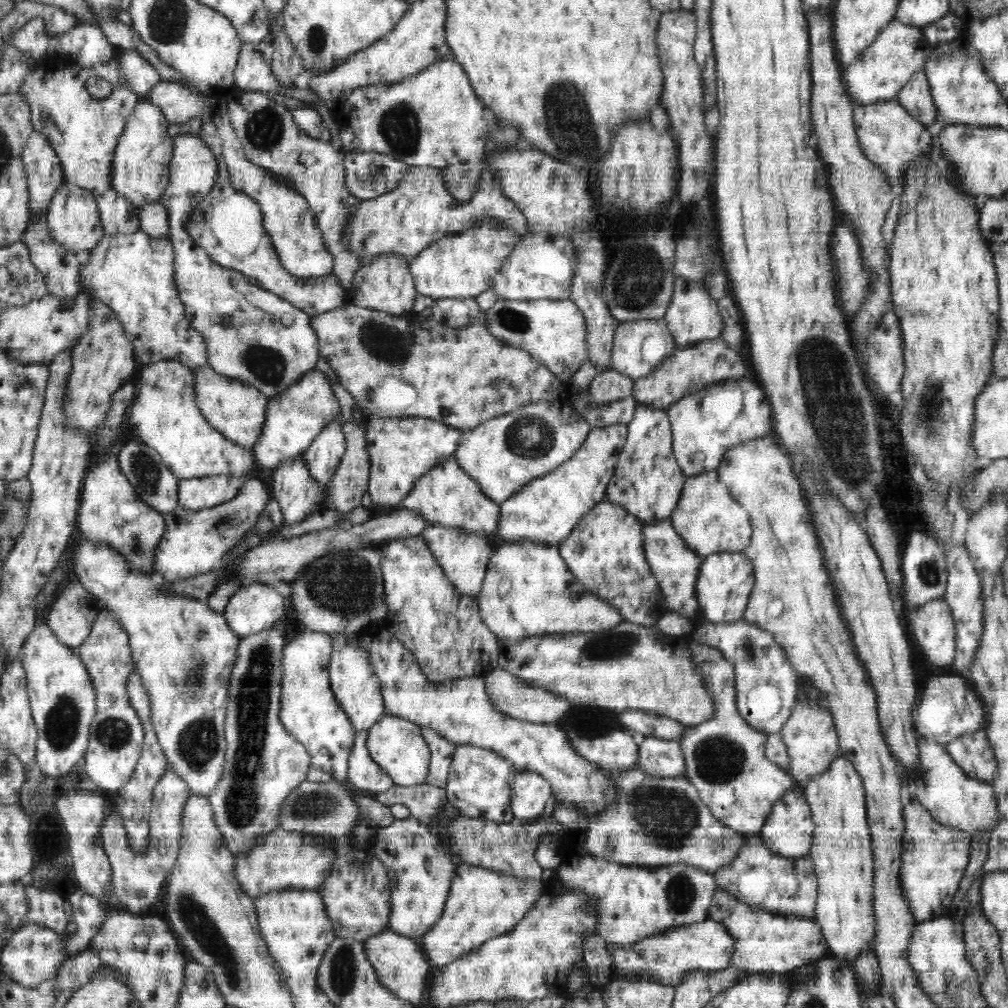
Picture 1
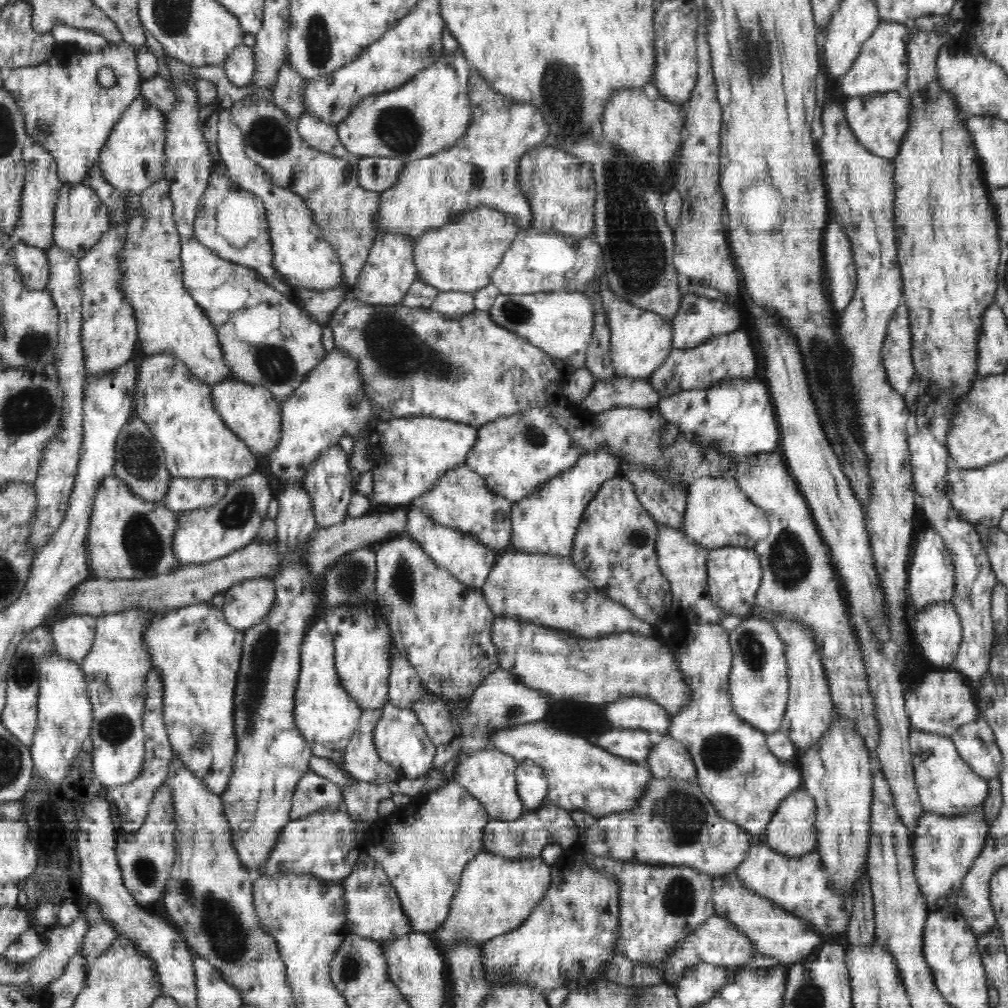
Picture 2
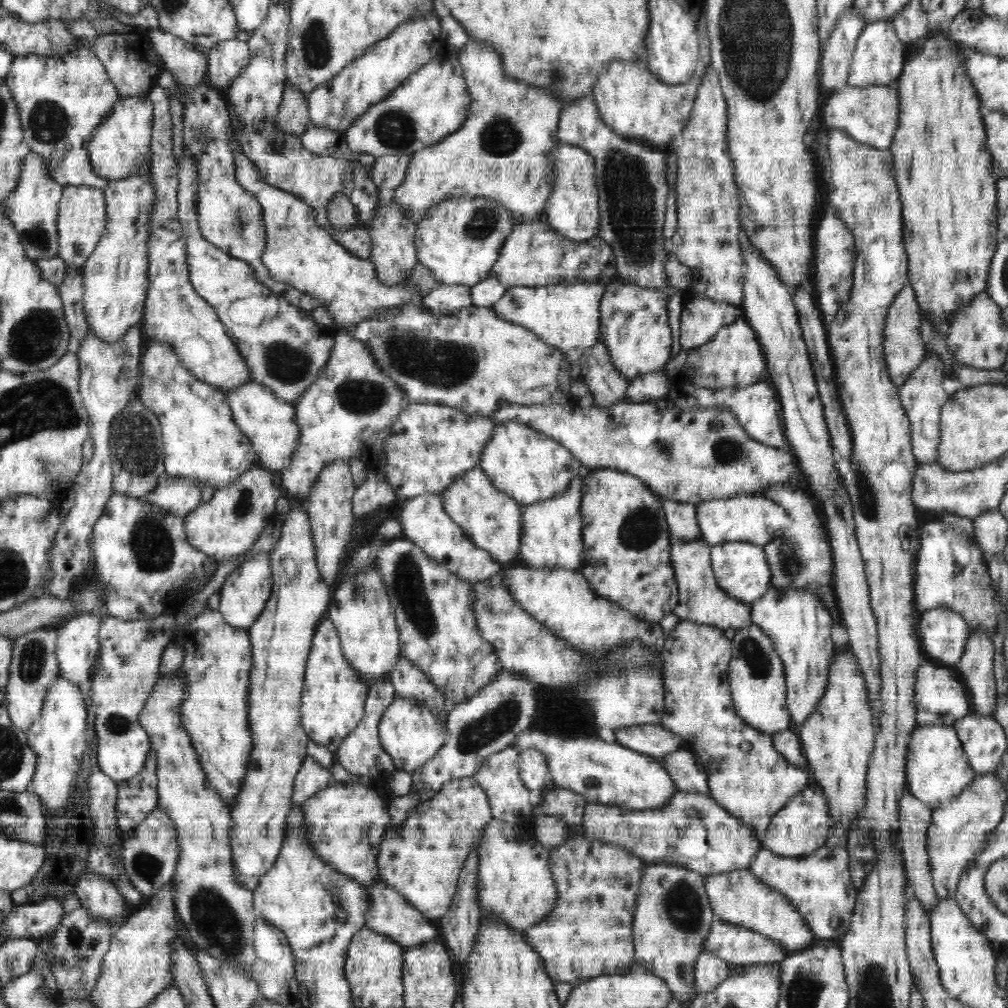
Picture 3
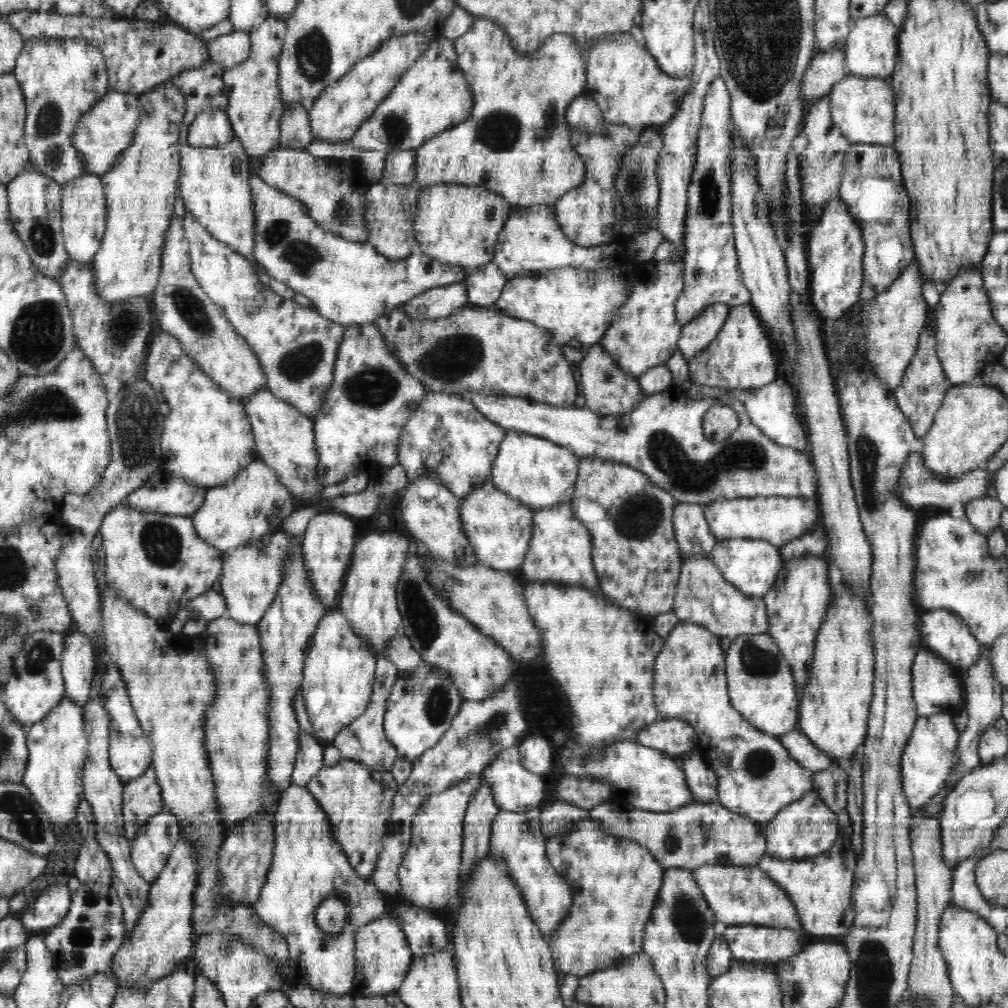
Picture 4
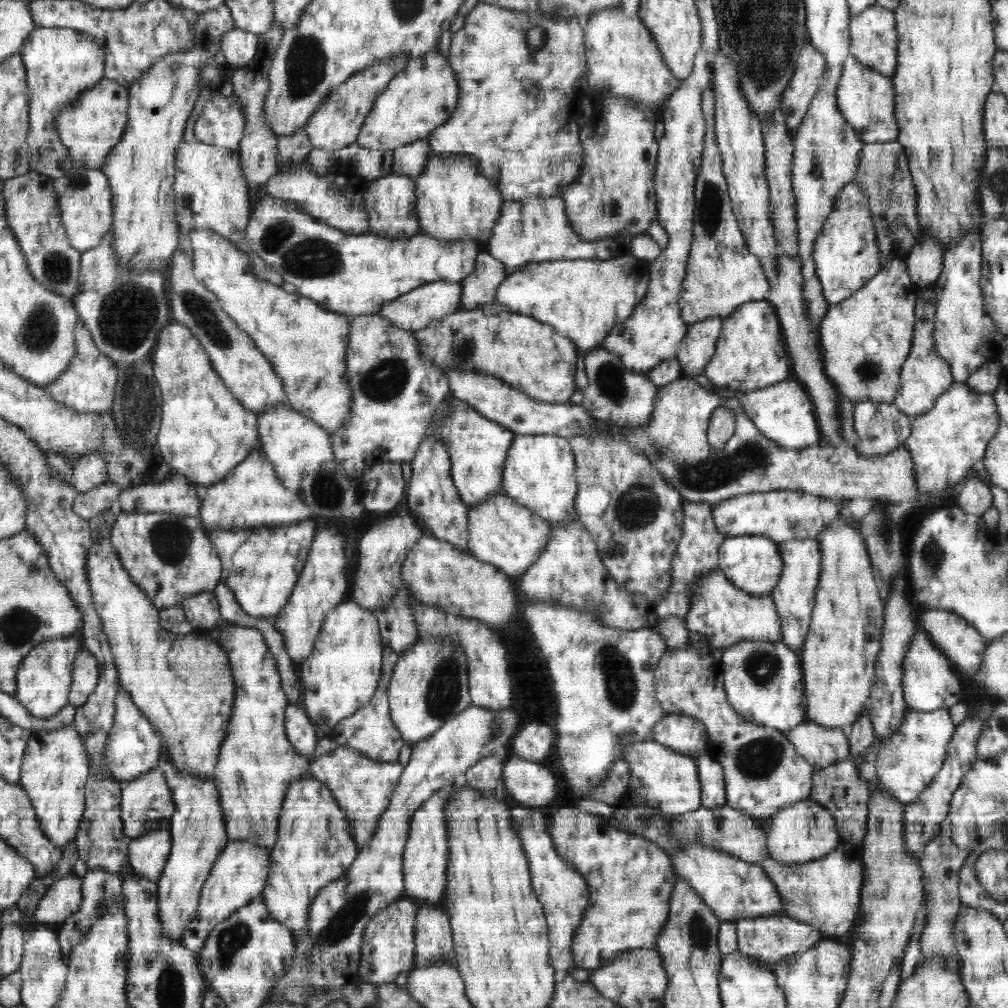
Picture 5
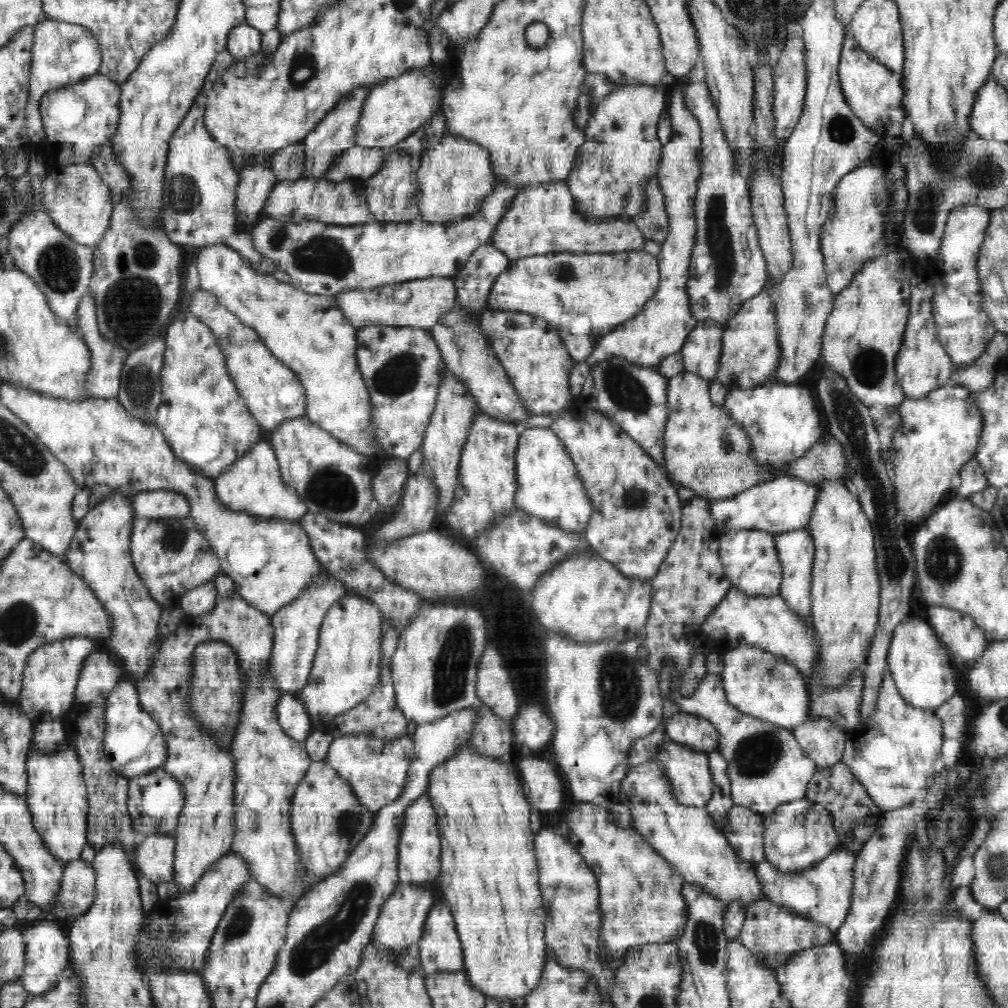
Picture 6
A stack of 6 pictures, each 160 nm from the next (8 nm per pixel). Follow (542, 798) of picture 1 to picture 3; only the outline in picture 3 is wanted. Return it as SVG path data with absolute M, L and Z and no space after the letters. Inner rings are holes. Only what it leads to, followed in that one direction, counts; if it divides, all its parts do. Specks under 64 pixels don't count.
M533 748L521 751L518 756L518 766L522 782L528 791L542 791L550 769L544 755Z

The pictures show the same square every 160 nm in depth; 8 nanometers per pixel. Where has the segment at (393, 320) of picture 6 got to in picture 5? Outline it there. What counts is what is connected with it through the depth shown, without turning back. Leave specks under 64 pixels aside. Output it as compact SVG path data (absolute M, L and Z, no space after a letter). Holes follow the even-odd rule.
M448 281L430 282L418 286L418 288L410 290L410 292L406 292L406 294L402 294L402 296L398 296L398 298L392 300L392 302L386 302L386 304L382 306L383 308L379 315L398 328L408 331L417 331L426 328L434 321L441 320L461 310L461 296L461 283Z

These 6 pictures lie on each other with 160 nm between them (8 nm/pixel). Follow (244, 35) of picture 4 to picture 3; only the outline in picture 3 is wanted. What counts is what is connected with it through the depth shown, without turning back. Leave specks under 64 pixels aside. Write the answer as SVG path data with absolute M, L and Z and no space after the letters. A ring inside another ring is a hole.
M239 38L218 42L207 57L207 80L214 88L227 90L248 66L251 54L247 41Z

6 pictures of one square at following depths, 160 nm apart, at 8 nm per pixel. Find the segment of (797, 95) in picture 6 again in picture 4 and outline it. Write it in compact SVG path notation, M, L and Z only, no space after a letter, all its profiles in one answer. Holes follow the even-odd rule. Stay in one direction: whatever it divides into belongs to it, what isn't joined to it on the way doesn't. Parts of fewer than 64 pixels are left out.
M844 49L818 50L800 84L800 95L806 106L820 99L834 88L847 74Z

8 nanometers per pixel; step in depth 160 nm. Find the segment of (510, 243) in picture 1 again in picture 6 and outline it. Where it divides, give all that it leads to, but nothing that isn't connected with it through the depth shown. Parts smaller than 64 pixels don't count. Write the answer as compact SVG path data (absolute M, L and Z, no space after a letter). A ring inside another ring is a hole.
M447 133L440 142L424 152L416 173L419 217L432 224L458 223L478 213L481 210L480 204L494 191L496 181L489 152L485 148L471 140L456 138Z

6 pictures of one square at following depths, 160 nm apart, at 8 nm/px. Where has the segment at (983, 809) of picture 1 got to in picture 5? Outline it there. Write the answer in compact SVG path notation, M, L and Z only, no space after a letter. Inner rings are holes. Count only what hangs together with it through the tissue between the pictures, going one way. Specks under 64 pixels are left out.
M948 708L928 712L909 709L904 716L905 720L891 740L874 740L862 754L858 765L860 777L866 780L870 788L888 792L898 802L908 805L921 796L942 768L948 745L957 727L951 720Z

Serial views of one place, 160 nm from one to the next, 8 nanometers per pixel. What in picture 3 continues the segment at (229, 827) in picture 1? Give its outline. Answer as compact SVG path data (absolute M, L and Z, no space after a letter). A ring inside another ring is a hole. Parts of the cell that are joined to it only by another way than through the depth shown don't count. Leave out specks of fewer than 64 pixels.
M296 498L290 499L295 501L295 505L289 510L285 521L281 527L281 536L279 541L275 544L275 547L269 554L272 576L273 576L273 589L270 598L262 611L262 614L257 618L256 622L249 626L247 629L250 635L251 647L252 647L252 670L250 670L250 684L248 684L248 723L250 723L250 733L252 733L252 748L249 756L249 763L247 764L246 774L243 776L242 788L238 792L238 796L234 798L234 802L231 803L231 819L232 828L230 832L230 848L232 849L232 865L234 865L234 873L236 873L236 880L238 883L242 883L244 887L253 891L259 883L261 876L264 876L266 872L273 867L276 862L278 855L280 854L280 848L282 848L282 842L284 842L284 830L286 830L286 818L290 814L290 810L293 807L293 789L296 774L301 769L302 762L306 758L306 746L308 746L308 736L305 734L301 724L301 697L304 687L305 670L307 666L307 659L311 649L311 642L318 628L318 622L322 620L322 614L326 614L326 610L330 606L332 600L332 588L330 583L326 583L320 575L318 570L318 563L316 563L316 547L314 547L314 537L312 537L312 527L310 526L310 519L308 518L307 511L302 509L302 505L298 503Z

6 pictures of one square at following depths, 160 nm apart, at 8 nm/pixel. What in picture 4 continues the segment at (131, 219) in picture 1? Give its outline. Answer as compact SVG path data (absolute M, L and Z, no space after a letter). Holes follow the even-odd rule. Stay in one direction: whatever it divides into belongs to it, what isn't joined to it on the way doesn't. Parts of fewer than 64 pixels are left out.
M30 38L25 40L12 71L22 89L26 103L25 145L29 150L31 167L61 186L70 180L85 176L88 172L84 170L82 155L72 145L72 138L78 120L84 116L84 112L88 112L110 90L102 51L85 38Z

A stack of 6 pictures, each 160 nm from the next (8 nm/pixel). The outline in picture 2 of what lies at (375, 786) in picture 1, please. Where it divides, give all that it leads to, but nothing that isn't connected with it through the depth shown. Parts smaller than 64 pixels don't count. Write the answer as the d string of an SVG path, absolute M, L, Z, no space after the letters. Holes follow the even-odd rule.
M383 708L364 710L358 731L352 736L344 754L342 770L351 779L374 784L388 784L398 780L391 764L380 758L374 740L374 730L380 721Z

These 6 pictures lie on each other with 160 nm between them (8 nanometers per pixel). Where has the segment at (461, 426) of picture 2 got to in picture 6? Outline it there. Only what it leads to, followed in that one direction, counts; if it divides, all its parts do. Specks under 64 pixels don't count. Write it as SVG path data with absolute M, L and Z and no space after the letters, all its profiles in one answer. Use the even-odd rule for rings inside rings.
M478 413L467 431L467 439L462 447L454 502L445 517L452 528L473 539L479 532L490 528L499 516L518 509L514 502L514 493L515 459L520 430L514 423L497 421L488 415Z

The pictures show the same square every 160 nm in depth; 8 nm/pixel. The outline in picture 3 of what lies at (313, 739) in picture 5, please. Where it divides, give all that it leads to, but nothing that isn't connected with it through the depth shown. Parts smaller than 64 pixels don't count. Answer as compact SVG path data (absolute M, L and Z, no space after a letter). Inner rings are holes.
M306 756L296 774L293 789L293 804L301 808L310 798L318 795L330 784L333 776L329 769L322 767L313 757Z

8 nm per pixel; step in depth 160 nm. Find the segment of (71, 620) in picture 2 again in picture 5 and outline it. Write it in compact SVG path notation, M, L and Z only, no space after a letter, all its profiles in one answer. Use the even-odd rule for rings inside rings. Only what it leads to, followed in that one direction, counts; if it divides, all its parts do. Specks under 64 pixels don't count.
M86 649L79 650L74 658L72 670L72 686L70 688L68 704L80 707L87 702L94 692L100 679L98 660Z

